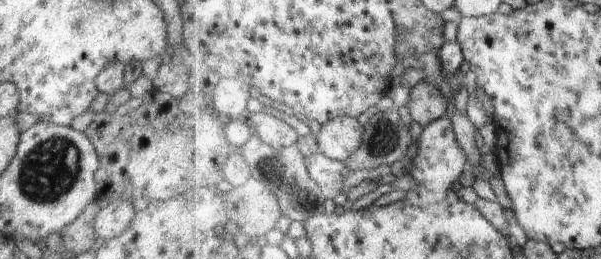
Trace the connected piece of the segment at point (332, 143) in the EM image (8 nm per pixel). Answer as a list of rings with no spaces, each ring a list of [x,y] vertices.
[[[345,116],[322,126],[317,135],[319,149],[326,157],[346,162],[364,145],[366,119]]]

